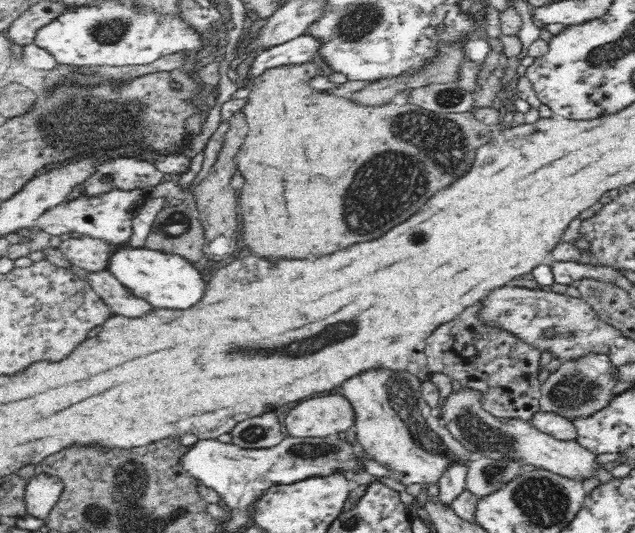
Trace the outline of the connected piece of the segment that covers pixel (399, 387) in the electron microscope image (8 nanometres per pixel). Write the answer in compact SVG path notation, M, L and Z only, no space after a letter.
M377 366L376 369L372 369L372 371L360 373L360 375L356 375L356 377L348 379L348 381L344 381L344 383L340 385L340 389L336 389L336 393L344 395L346 400L351 403L351 407L354 409L355 423L353 427L356 429L356 438L358 442L360 442L361 449L363 449L363 451L365 451L372 460L386 468L386 470L391 473L389 478L401 482L404 486L412 483L429 483L430 485L436 485L436 483L438 484L440 479L444 477L446 469L449 469L450 471L450 467L452 467L452 465L460 465L460 463L469 466L470 463L472 463L472 460L476 457L472 451L459 445L455 438L442 425L442 422L438 417L436 417L434 410L428 406L428 403L423 399L423 394L421 393L421 379L409 371L400 371L399 369L398 371L394 371L393 369L386 369L385 367Z

